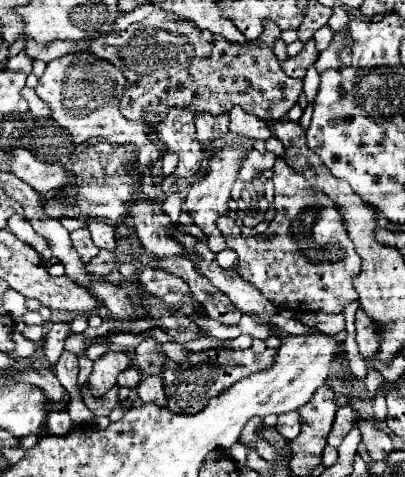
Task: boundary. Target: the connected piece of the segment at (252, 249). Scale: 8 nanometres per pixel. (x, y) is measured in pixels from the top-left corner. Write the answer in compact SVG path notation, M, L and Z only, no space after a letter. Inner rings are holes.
M278 159L272 171L278 219L274 219L264 233L242 237L234 219L228 215L218 219L218 229L224 235L226 245L238 253L236 271L278 307L288 305L296 313L318 309L326 313L340 313L344 311L344 305L358 299L350 277L360 271L360 257L346 235L340 213L334 209L336 206L332 200L318 194L318 191L312 191L306 185L306 179L298 175L284 159ZM308 213L314 213L312 225L302 223L302 217Z

